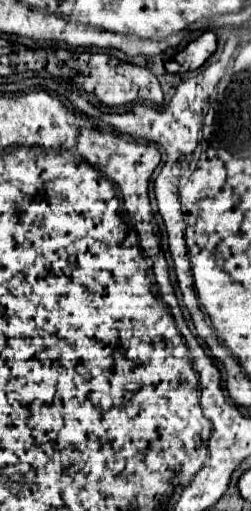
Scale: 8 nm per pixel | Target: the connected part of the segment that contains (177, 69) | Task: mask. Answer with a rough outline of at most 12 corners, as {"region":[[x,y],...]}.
{"region":[[205,31],[165,63],[169,73],[199,69],[217,47]]}

